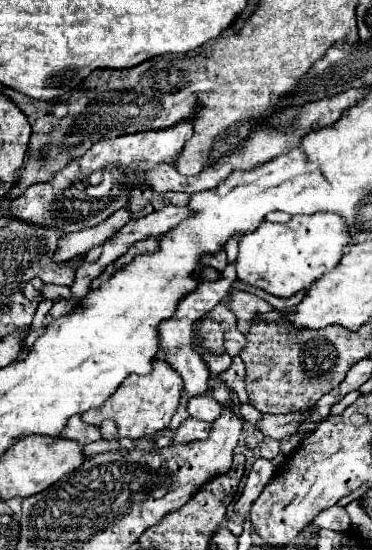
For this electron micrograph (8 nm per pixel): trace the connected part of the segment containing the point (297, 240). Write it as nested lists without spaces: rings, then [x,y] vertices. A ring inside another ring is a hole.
[[[336,213],[294,215],[288,223],[264,221],[260,229],[238,239],[240,253],[236,259],[236,279],[274,297],[288,299],[310,287],[318,277],[322,277],[322,273],[334,269],[348,241],[348,229]]]

